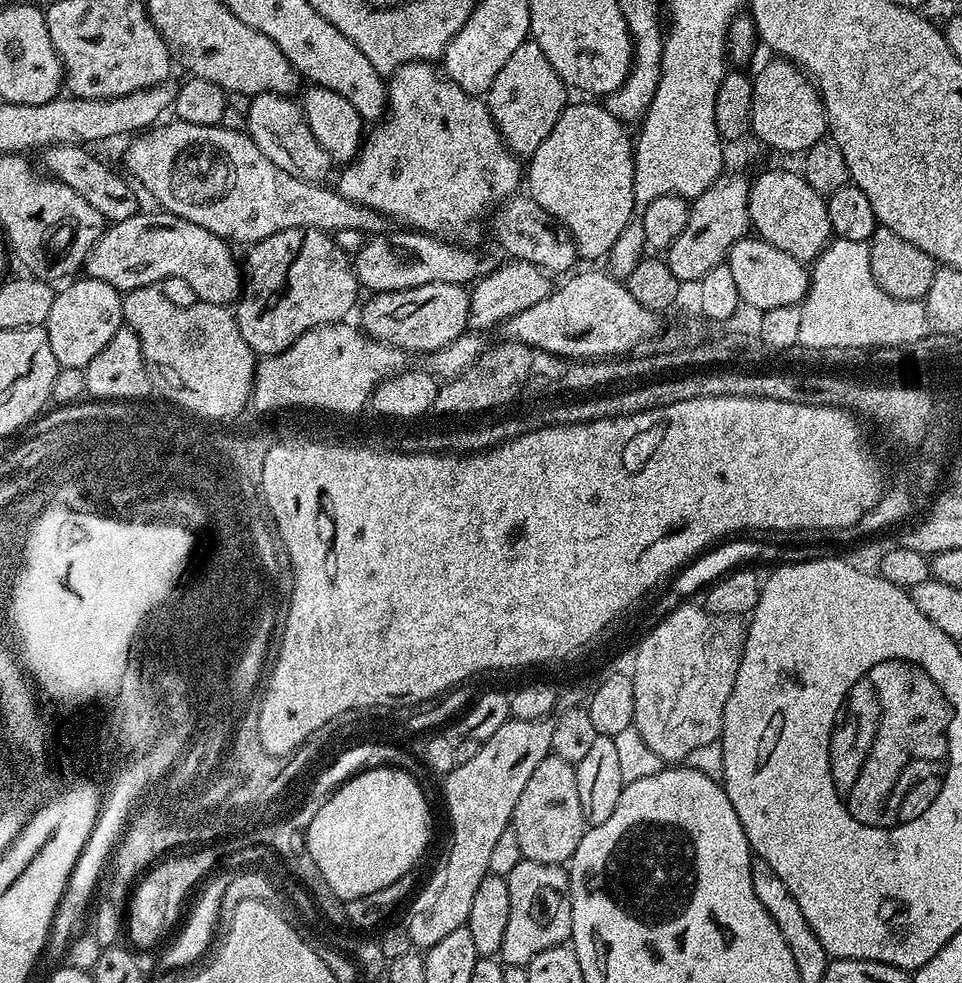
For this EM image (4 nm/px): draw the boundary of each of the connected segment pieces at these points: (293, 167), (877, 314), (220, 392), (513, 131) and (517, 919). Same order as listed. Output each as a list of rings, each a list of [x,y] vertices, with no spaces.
[[[259,92],[251,97],[250,110],[246,117],[246,131],[253,142],[274,162],[276,168],[294,174],[294,178],[309,182],[324,182],[328,171],[334,167],[330,153],[322,150],[304,117],[303,107],[292,98],[285,98],[279,92]]]
[[[833,239],[828,247],[816,257],[810,268],[810,283],[799,305],[801,332],[799,344],[806,347],[860,347],[866,349],[900,347],[915,342],[930,332],[926,310],[919,300],[890,298],[874,282],[870,274],[870,250],[865,242]]]
[[[155,284],[125,292],[122,299],[124,324],[132,328],[134,334],[138,334],[146,370],[158,392],[168,399],[165,401],[208,422],[236,416],[244,407],[249,407],[258,356],[246,344],[246,339],[242,338],[235,315],[225,305],[197,302],[194,306],[174,306],[174,302],[169,302],[166,294],[162,294],[162,290]]]
[[[529,38],[510,54],[510,62],[498,70],[498,78],[494,78],[494,86],[486,93],[486,103],[494,122],[498,126],[504,145],[518,158],[530,158],[542,142],[554,130],[554,122],[569,103],[569,89],[560,75],[550,66],[550,58],[546,58],[543,43]]]
[[[521,859],[506,877],[510,890],[510,918],[498,953],[505,965],[526,966],[542,950],[568,944],[572,935],[572,911],[568,873],[559,864],[543,864]]]

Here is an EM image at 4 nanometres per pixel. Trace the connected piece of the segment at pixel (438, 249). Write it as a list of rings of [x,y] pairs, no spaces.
[[[400,230],[376,234],[354,256],[354,267],[359,287],[369,293],[397,292],[426,286],[434,282],[471,286],[482,276],[489,276],[498,260],[475,247],[461,246],[428,235],[427,232]]]

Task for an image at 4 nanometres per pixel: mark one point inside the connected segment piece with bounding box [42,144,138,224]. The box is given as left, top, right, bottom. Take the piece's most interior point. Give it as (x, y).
(70, 163)

